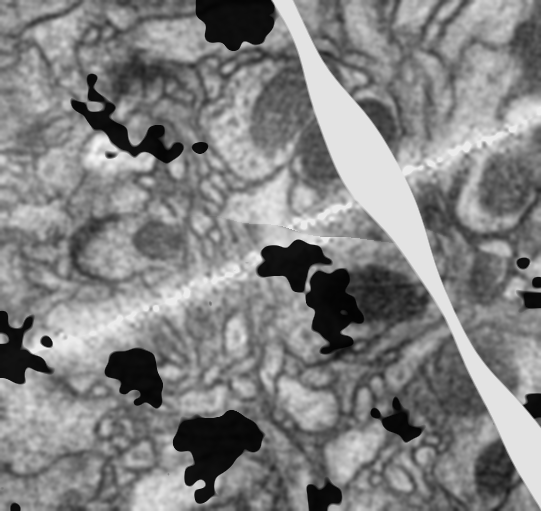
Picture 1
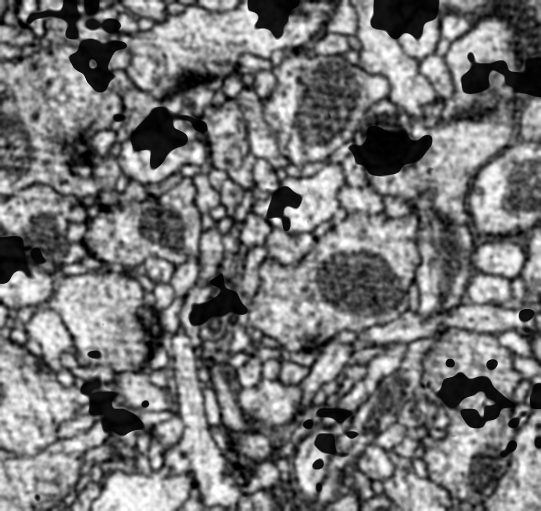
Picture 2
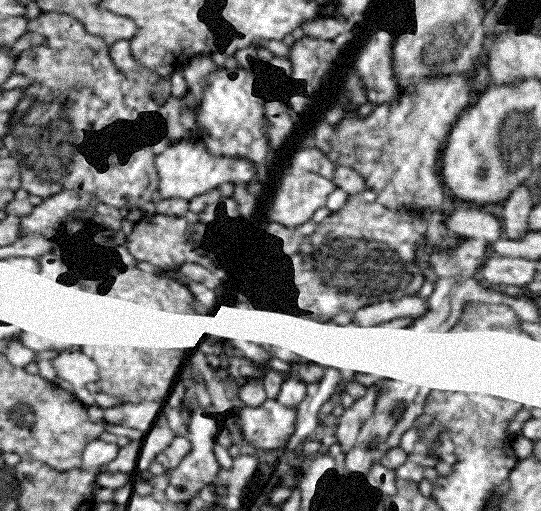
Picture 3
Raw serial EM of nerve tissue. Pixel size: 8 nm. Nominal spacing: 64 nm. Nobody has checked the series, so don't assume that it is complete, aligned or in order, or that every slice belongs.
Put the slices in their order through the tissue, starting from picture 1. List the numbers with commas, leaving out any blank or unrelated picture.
1, 2, 3

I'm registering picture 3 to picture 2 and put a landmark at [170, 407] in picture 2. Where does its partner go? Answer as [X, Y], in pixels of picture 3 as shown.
[178, 429]

